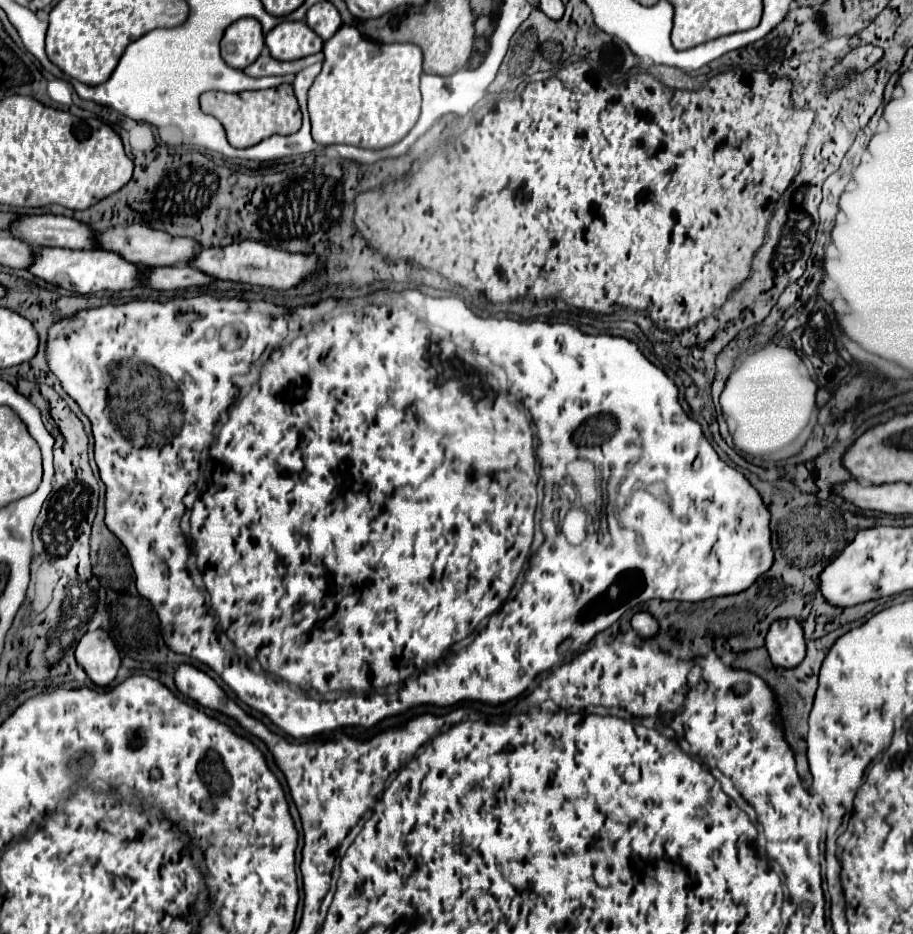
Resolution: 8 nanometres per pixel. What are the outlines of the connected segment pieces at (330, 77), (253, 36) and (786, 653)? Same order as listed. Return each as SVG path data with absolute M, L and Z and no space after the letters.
M341 26L337 34L323 46L325 62L323 70L315 78L309 90L309 116L313 140L329 144L351 144L359 148L387 148L399 142L417 122L421 110L419 76L423 54L415 44L377 44L367 40L355 26Z
M241 18L225 30L221 40L221 56L231 68L243 70L261 54L263 38L265 36L257 20Z
M793 618L773 622L765 638L765 648L769 650L769 656L775 666L797 666L805 658L805 640L801 624Z

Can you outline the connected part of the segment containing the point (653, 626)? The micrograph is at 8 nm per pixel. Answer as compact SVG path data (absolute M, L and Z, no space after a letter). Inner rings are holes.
M637 612L631 618L631 626L643 636L643 638L651 638L657 632L657 620L649 614L649 612Z

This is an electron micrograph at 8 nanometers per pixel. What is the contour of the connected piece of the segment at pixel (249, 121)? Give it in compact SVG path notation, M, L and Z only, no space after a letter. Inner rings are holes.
M281 84L277 88L257 90L257 92L239 92L239 94L205 92L201 96L201 110L215 116L223 124L227 140L235 148L249 148L273 134L293 134L301 128L301 112L291 84Z

